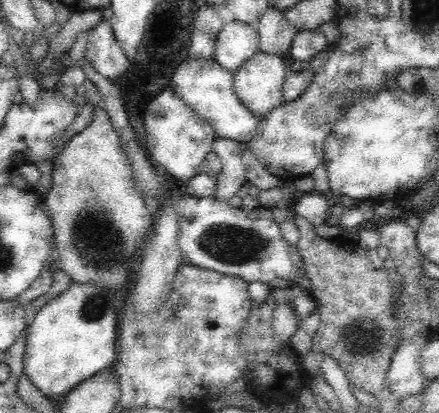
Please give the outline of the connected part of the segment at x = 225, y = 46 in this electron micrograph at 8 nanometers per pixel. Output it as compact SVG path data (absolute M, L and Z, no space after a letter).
M235 20L222 25L215 42L215 60L228 71L235 72L259 50L258 42L255 24Z

